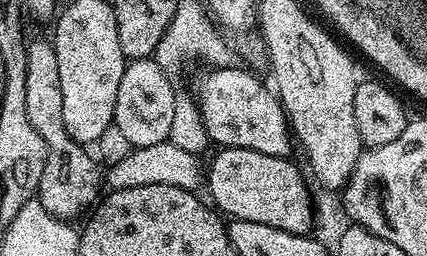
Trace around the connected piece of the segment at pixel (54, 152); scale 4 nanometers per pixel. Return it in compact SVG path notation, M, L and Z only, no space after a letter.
M46 135L48 157L43 170L39 190L39 202L44 209L57 219L69 221L79 213L90 210L98 200L98 193L103 186L103 171L99 169L98 160L88 151L84 144L65 135Z

